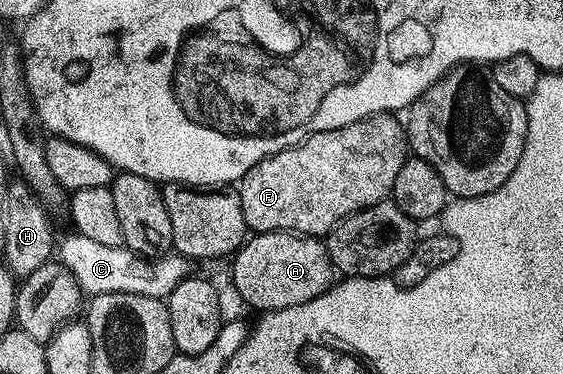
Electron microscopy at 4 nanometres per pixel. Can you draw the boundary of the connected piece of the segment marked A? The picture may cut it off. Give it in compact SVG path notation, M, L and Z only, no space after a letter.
M293 231L253 234L243 242L231 263L232 283L237 293L260 313L308 303L336 281L325 240Z

